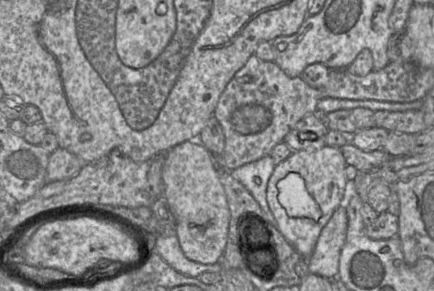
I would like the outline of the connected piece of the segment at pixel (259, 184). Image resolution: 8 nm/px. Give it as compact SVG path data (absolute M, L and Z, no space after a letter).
M266 155L257 161L245 164L239 168L230 171L230 176L238 180L246 187L246 189L252 194L252 196L260 205L269 224L276 226L277 228L276 220L267 203L267 186L269 179L275 169L275 166L276 164L274 163L273 158L270 155Z

